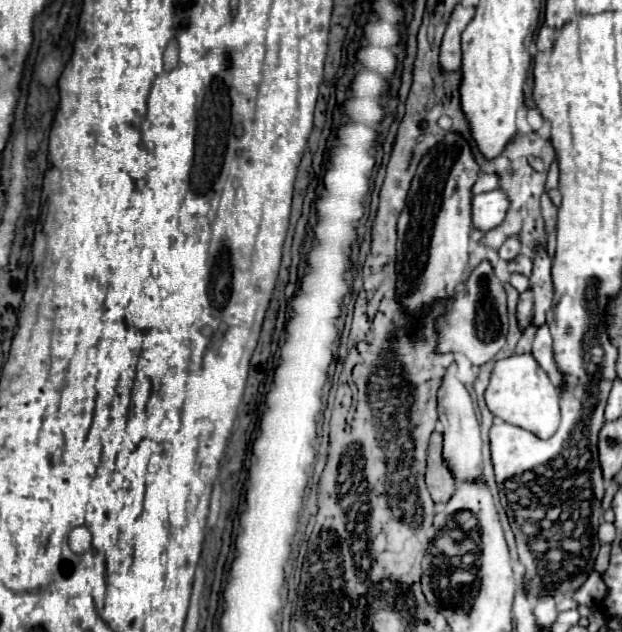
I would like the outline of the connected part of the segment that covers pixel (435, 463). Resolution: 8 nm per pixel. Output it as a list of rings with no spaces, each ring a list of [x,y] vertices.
[[[433,433],[431,435],[431,443],[429,443],[429,457],[427,457],[427,489],[433,497],[435,503],[447,503],[453,495],[453,477],[447,471],[447,467],[443,465],[443,457],[441,457],[441,447],[443,447],[443,437],[441,433]]]

